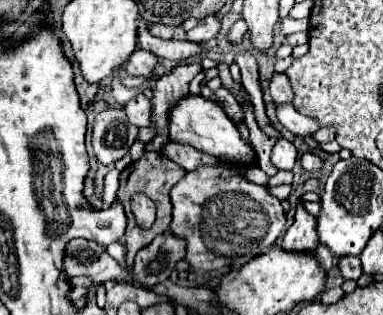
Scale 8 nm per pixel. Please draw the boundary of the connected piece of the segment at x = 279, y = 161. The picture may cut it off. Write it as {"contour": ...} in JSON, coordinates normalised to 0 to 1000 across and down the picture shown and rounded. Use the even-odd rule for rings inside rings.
{"contour":[[[734,435],[718,454],[713,479],[708,479],[708,517],[723,537],[749,537],[755,543],[755,537],[765,537],[770,511],[775,511],[775,473],[770,473],[770,460],[760,448],[749,448],[749,441]]]}

